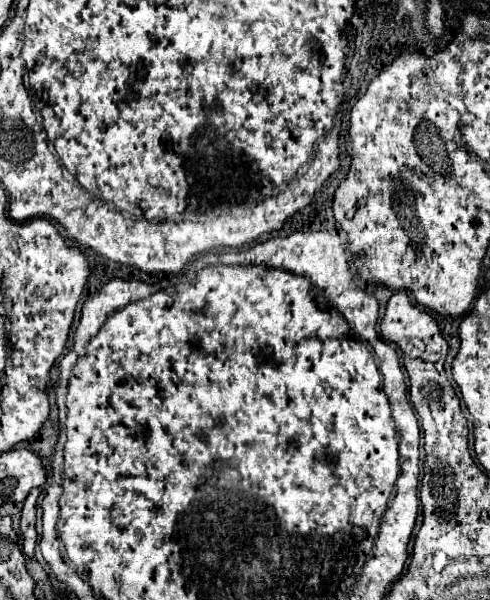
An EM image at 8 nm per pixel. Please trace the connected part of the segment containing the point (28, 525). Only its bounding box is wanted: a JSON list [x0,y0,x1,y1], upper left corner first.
[20,489,40,557]

